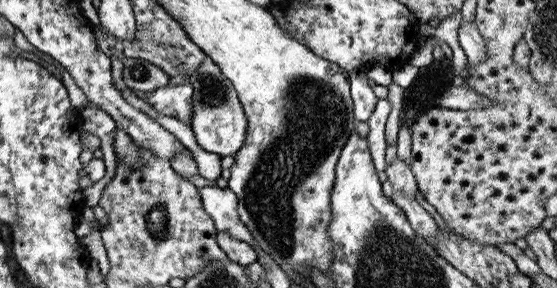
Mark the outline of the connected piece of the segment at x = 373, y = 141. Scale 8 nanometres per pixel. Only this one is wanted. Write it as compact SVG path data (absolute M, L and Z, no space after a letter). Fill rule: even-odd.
M380 99L376 109L372 111L370 119L366 121L370 125L370 131L368 131L368 137L366 137L366 143L368 143L368 151L370 151L370 159L374 163L374 169L380 173L380 179L388 179L388 175L384 173L386 171L386 159L384 159L384 153L388 149L386 145L386 139L384 139L384 127L386 127L386 121L390 117L390 111L392 111L392 105L388 99Z

